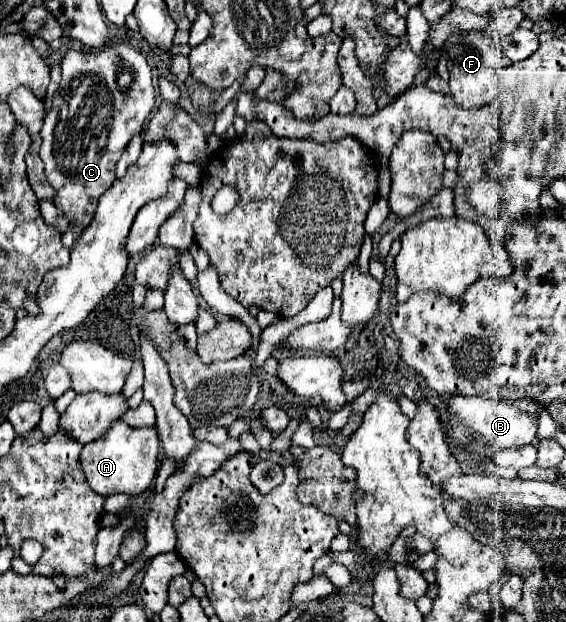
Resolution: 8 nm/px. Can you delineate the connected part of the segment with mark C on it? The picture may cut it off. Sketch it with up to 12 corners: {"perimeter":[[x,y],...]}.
{"perimeter":[[124,43],[70,49],[40,131],[52,201],[88,227],[154,109]]}

